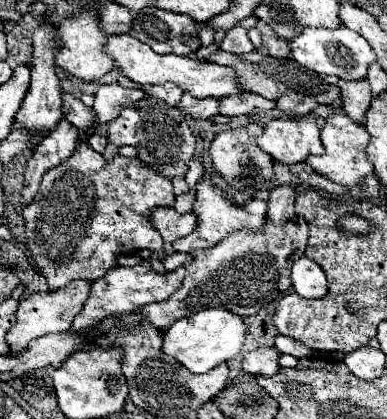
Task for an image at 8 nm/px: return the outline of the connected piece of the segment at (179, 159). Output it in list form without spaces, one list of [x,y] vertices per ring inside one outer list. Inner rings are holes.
[[[148,95],[142,97],[142,101],[126,107],[118,119],[108,123],[108,143],[116,147],[132,145],[138,151],[138,159],[156,173],[162,173],[164,177],[170,177],[174,185],[174,195],[188,193],[188,185],[184,181],[184,175],[188,171],[188,161],[194,155],[196,149],[196,137],[186,121],[186,115],[178,111],[176,107],[166,105],[164,101],[154,101]]]

